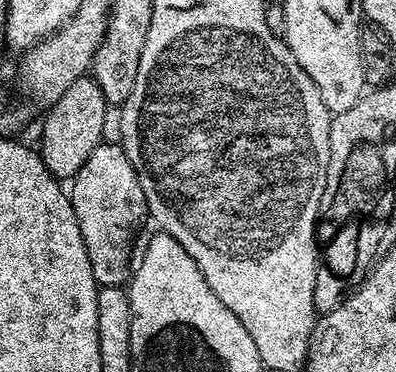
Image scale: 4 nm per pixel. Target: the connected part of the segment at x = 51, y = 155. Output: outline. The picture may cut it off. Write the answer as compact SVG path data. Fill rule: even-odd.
M93 77L72 81L60 98L49 104L46 120L42 123L40 154L44 165L59 181L73 180L75 173L92 157L92 149L104 142L108 104L98 82Z

